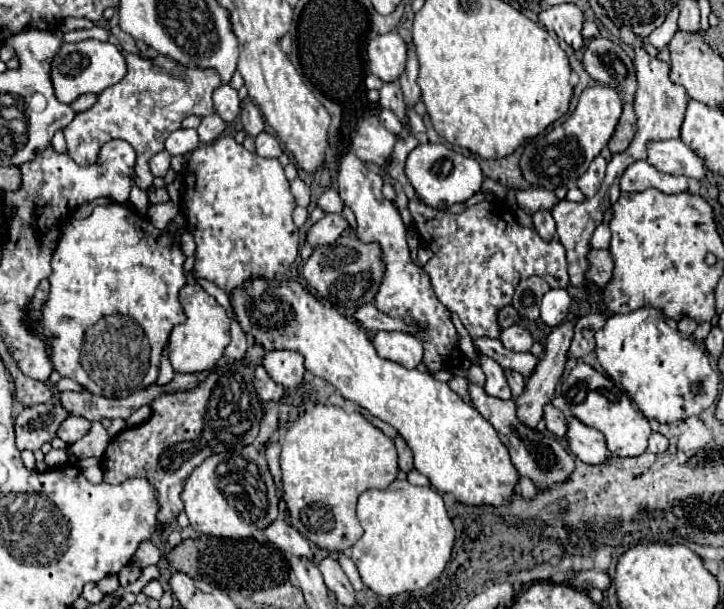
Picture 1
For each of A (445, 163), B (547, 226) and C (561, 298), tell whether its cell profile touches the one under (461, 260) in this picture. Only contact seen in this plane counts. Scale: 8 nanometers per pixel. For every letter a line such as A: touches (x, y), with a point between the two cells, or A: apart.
A: touches (429, 205)
B: touches (541, 237)
C: touches (558, 287)

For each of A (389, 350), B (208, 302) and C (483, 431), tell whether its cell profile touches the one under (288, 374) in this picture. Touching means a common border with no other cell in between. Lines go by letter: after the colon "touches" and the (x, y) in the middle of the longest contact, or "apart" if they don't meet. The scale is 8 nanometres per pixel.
A: apart
B: apart
C: touches (291, 349)

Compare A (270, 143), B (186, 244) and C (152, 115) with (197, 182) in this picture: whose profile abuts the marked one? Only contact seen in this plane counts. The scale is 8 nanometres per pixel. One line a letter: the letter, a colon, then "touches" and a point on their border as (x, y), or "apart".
A: touches (265, 157)
B: touches (194, 240)
C: apart

